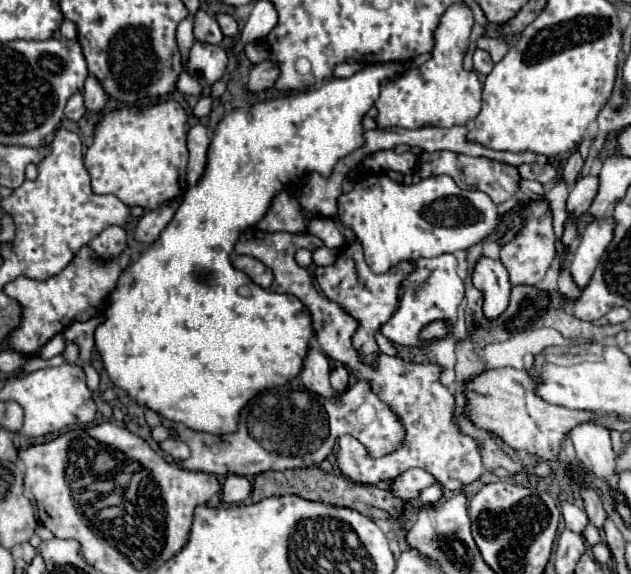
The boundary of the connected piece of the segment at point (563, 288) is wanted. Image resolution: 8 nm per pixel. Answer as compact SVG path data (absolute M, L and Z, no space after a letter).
M564 263L564 267L560 267L560 277L558 277L558 293L562 297L566 297L568 301L576 301L580 297L580 289L572 283L572 277L568 273L568 263Z

